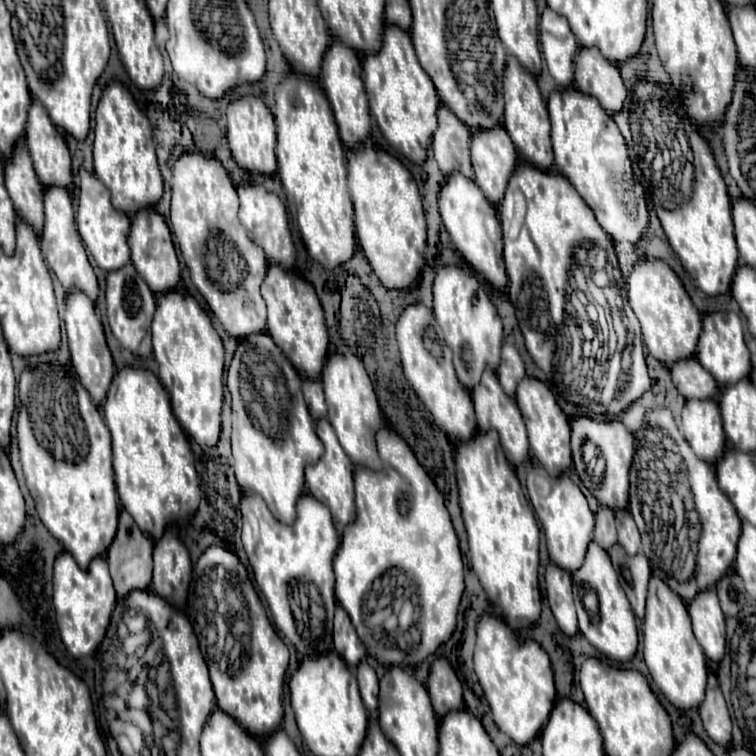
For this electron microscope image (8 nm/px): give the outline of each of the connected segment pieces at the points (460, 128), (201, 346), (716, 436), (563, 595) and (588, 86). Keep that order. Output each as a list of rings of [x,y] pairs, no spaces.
[[[441,106],[437,112],[439,126],[433,134],[433,154],[435,160],[445,176],[449,176],[453,170],[463,172],[465,176],[473,176],[471,170],[471,160],[469,160],[469,142],[471,142],[471,132],[447,106]]]
[[[169,290],[167,294],[157,296],[157,312],[151,322],[151,332],[159,378],[171,394],[175,418],[199,446],[215,446],[221,432],[223,406],[225,348],[221,336],[197,300],[179,290]]]
[[[713,398],[687,400],[681,414],[681,432],[701,460],[715,464],[723,456],[723,420],[719,418],[719,404]]]
[[[549,564],[545,572],[547,580],[547,598],[549,606],[557,618],[559,628],[567,636],[575,636],[579,632],[577,628],[577,614],[575,614],[575,604],[573,604],[573,580],[571,572],[559,568],[557,564]]]
[[[579,48],[575,54],[575,86],[583,94],[595,96],[599,104],[615,114],[623,108],[627,90],[615,64],[607,62],[595,48]]]

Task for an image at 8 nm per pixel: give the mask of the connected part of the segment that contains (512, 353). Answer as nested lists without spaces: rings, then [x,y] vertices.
[[[503,344],[503,352],[501,352],[501,364],[497,368],[497,376],[499,382],[503,386],[503,390],[513,396],[515,394],[515,386],[517,382],[525,376],[525,366],[523,360],[519,356],[519,350],[513,344]]]

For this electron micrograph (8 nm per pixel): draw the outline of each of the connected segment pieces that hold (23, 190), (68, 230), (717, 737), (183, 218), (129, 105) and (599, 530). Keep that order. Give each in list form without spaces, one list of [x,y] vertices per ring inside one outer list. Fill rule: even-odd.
[[[17,146],[11,160],[7,160],[5,186],[7,186],[7,192],[9,192],[11,200],[13,200],[13,204],[15,204],[17,214],[27,224],[31,224],[35,232],[41,232],[41,228],[43,228],[43,186],[41,186],[39,178],[35,178],[33,162],[31,162],[31,158],[29,158],[29,154],[27,154],[27,150],[23,146]]]
[[[59,186],[45,188],[45,228],[41,232],[41,250],[47,260],[47,266],[51,266],[53,274],[59,278],[59,282],[63,284],[65,290],[79,288],[91,300],[97,298],[97,278],[89,264],[83,242],[79,238],[79,230],[75,226],[75,212],[73,212],[71,196],[67,190],[63,190]]]
[[[711,670],[709,672],[709,682],[707,682],[707,694],[703,704],[699,706],[699,714],[703,720],[703,726],[709,734],[711,740],[729,746],[731,742],[731,716],[729,716],[729,708],[727,702],[723,698],[723,692],[719,688],[717,676]]]
[[[201,152],[183,154],[173,166],[171,182],[171,226],[193,284],[231,336],[245,338],[263,332],[267,310],[259,288],[269,262],[263,248],[247,238],[247,230],[239,222],[237,190],[225,166]]]
[[[111,82],[99,100],[95,112],[95,142],[93,166],[95,176],[109,188],[115,210],[135,214],[137,210],[151,208],[163,196],[163,178],[157,166],[153,128],[147,116],[135,104],[131,92],[121,82]]]
[[[599,506],[599,510],[595,512],[595,542],[601,544],[605,550],[617,542],[615,512],[609,506]]]

